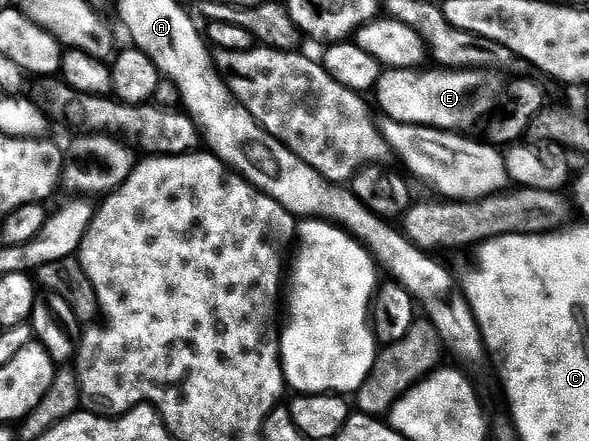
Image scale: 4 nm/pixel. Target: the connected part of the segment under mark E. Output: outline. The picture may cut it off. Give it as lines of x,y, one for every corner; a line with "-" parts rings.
430,66
424,72
415,68
393,68
380,75
379,83
373,89
373,96
379,99
383,112
388,121
396,124
416,124
418,127
435,128
437,131
449,133
466,133
466,128
474,124
482,125
496,111
501,97
505,92
502,71
491,66
446,68
444,66

